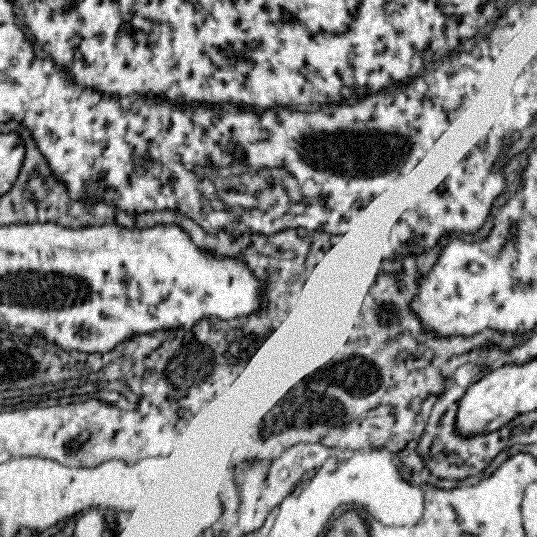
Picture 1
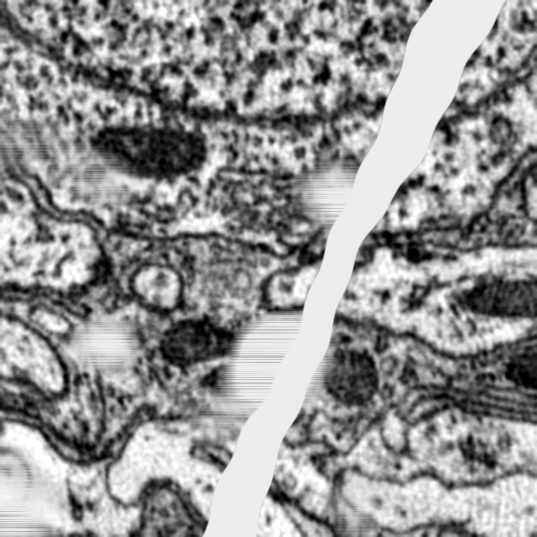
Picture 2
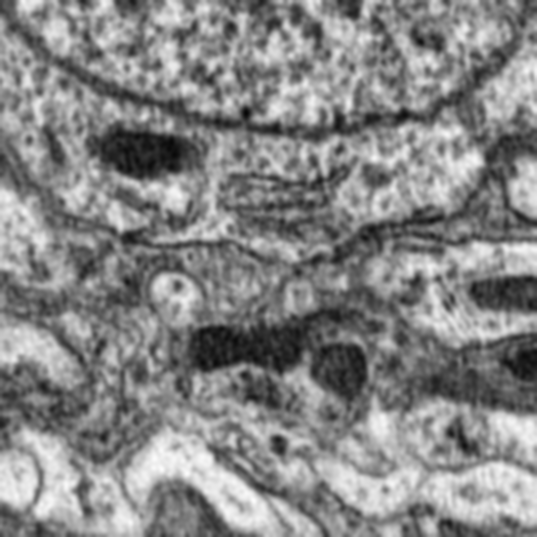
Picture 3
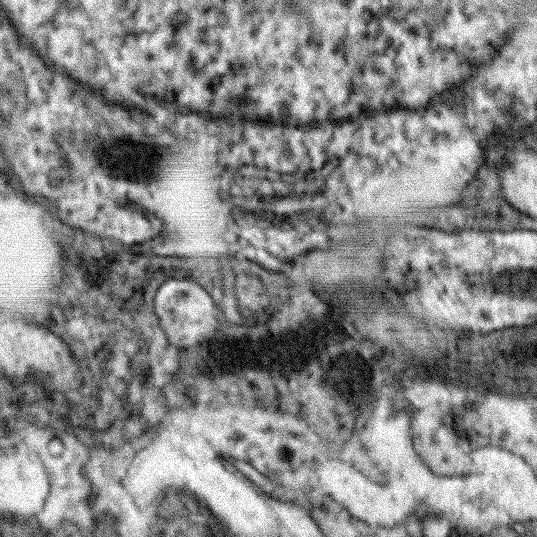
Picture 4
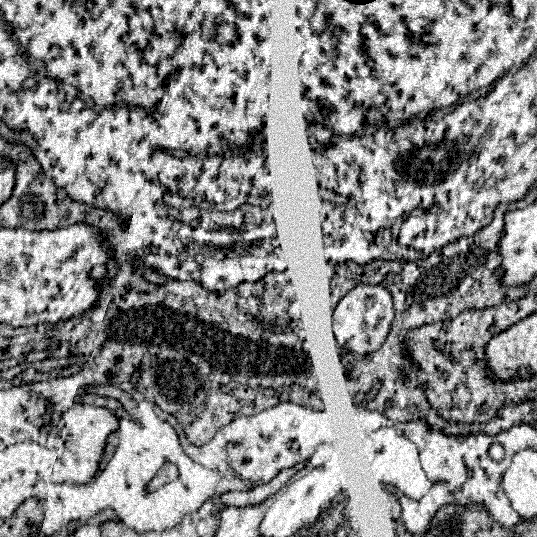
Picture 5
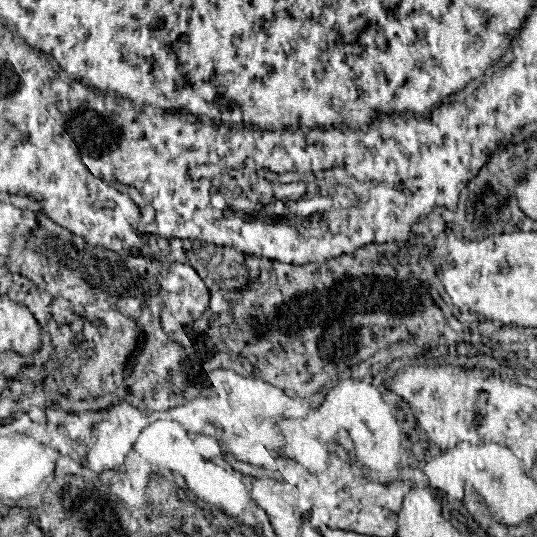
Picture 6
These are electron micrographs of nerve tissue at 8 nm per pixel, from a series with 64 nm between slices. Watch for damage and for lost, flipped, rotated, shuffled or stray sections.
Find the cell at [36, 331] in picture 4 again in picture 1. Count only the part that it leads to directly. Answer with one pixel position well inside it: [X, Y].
[503, 393]

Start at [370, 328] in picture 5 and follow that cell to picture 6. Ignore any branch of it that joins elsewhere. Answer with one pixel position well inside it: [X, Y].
[176, 295]

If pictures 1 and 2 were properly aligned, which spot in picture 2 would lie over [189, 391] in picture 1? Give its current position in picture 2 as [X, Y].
[347, 407]

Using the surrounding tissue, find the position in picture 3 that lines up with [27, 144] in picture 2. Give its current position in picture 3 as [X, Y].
[40, 150]

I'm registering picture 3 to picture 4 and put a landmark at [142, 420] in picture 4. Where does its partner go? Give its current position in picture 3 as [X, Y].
[134, 410]

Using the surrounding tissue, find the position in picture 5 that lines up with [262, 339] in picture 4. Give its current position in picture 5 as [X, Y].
[267, 347]

